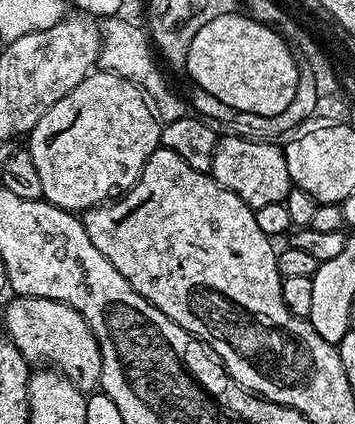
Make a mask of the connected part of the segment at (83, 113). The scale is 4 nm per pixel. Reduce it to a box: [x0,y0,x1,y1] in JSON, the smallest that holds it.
[26,69,162,212]

